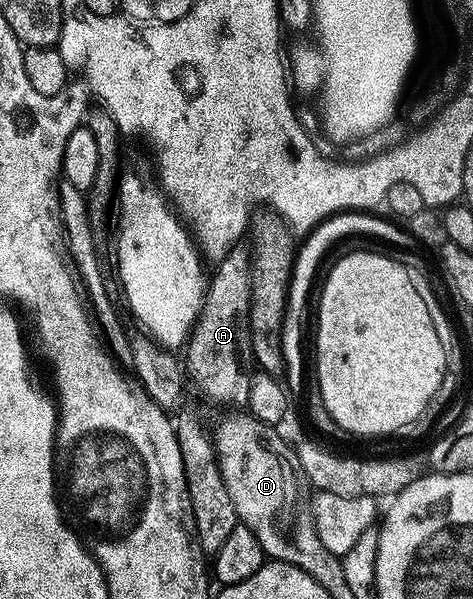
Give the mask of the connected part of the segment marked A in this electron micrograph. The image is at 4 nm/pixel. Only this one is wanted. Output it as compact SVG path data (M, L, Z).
M244 245L231 247L224 258L215 264L216 272L211 272L210 282L206 287L204 308L196 321L192 334L186 344L186 375L191 386L196 387L208 399L216 403L247 404L250 397L250 381L254 374L252 357L252 334L250 333L250 315L252 313L252 263L253 252Z

